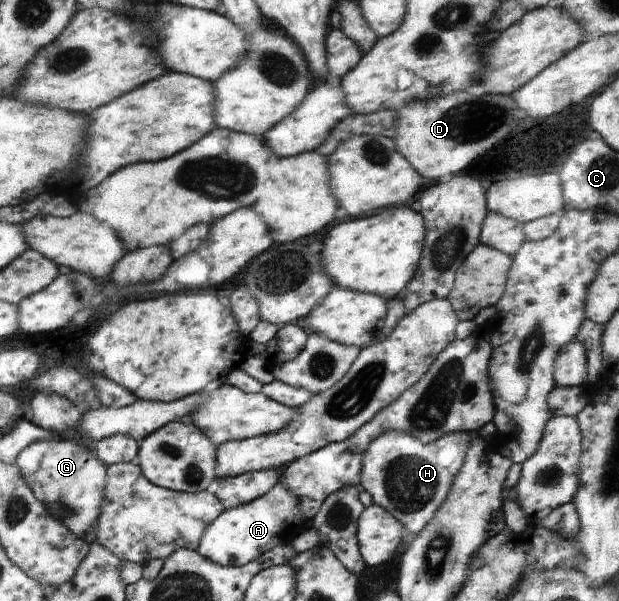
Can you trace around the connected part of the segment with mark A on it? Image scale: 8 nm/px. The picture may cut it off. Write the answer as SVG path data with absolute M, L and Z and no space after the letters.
M280 482L260 499L242 504L237 508L224 509L224 514L215 520L204 532L197 551L201 556L216 561L225 567L244 567L253 560L260 559L278 544L290 544L304 527L300 500L290 489Z

